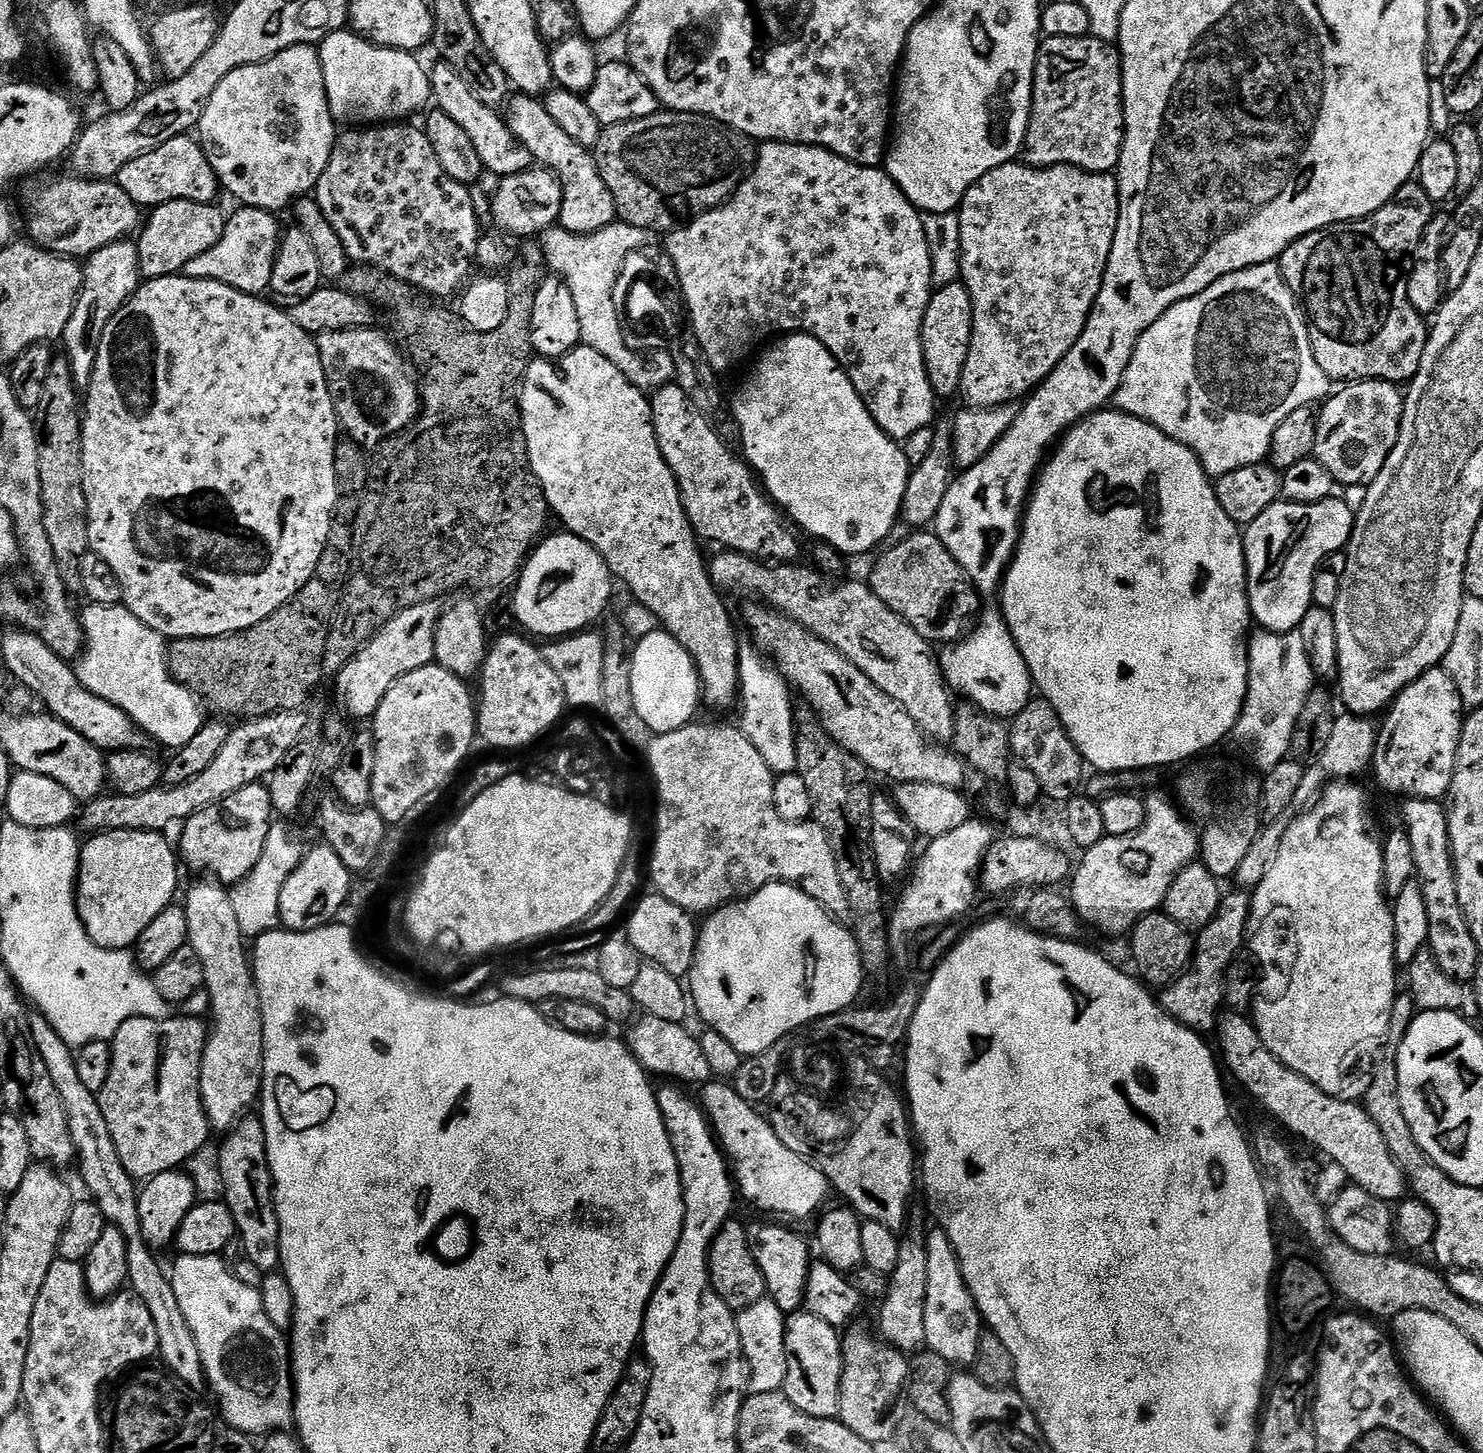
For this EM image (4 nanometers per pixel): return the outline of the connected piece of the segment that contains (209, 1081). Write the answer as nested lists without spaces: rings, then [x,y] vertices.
[[[208,882],[212,884],[196,884],[188,892],[188,897],[182,900],[182,907],[186,914],[186,922],[188,923],[188,943],[187,947],[193,948],[198,954],[198,959],[202,961],[202,974],[204,975],[204,988],[208,992],[208,1004],[212,1007],[212,1020],[210,1019],[210,1027],[208,1029],[208,1040],[204,1043],[204,1053],[200,1059],[200,1097],[204,1103],[204,1113],[208,1115],[209,1125],[213,1129],[216,1128],[220,1134],[227,1133],[228,1129],[235,1126],[236,1121],[249,1111],[248,1108],[257,1103],[260,1098],[260,1079],[264,1073],[264,1027],[262,1026],[262,1010],[260,1009],[260,999],[258,998],[258,990],[256,989],[256,979],[252,976],[252,966],[250,963],[250,952],[244,948],[244,932],[245,929],[238,922],[238,918],[234,915],[234,902],[232,901],[229,889],[221,886],[216,882]]]

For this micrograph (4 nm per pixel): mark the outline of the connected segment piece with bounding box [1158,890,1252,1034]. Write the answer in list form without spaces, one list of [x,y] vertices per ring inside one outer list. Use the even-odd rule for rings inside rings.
[[[1244,890],[1225,891],[1212,921],[1199,929],[1194,940],[1194,955],[1187,968],[1159,993],[1158,1003],[1165,1014],[1191,1032],[1212,1034],[1216,1031],[1218,1013],[1225,1003],[1224,985],[1228,969],[1245,947],[1247,920],[1250,918],[1251,895]]]

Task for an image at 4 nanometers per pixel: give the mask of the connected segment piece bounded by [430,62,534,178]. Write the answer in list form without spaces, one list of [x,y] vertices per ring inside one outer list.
[[[436,62],[436,65],[430,68],[430,79],[435,107],[450,114],[450,118],[454,118],[454,122],[458,122],[462,130],[466,130],[470,142],[474,142],[474,150],[478,150],[478,158],[482,158],[485,173],[493,172],[496,178],[503,178],[527,172],[533,167],[534,161],[530,150],[526,150],[526,146],[522,146],[522,142],[514,138],[514,134],[508,129],[505,117],[499,111],[482,106],[482,102],[478,102],[478,98],[470,94],[466,82],[462,82],[455,68],[443,62]]]

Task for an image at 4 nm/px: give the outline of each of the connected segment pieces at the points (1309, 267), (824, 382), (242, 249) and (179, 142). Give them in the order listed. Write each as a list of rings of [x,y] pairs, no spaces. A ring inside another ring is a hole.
[[[1409,182],[1403,184],[1398,190],[1395,200],[1392,200],[1386,206],[1382,206],[1374,214],[1370,214],[1361,220],[1350,220],[1346,224],[1332,224],[1328,228],[1306,234],[1301,240],[1295,240],[1294,243],[1288,245],[1287,250],[1280,256],[1278,261],[1280,272],[1283,274],[1286,283],[1290,286],[1292,293],[1296,295],[1296,299],[1306,317],[1308,337],[1312,343],[1314,358],[1318,362],[1318,366],[1322,366],[1322,370],[1327,374],[1329,381],[1388,380],[1390,383],[1400,386],[1405,382],[1411,382],[1418,374],[1420,363],[1422,362],[1422,354],[1426,350],[1430,328],[1426,323],[1425,317],[1421,316],[1420,312],[1414,310],[1414,306],[1410,306],[1408,273],[1410,271],[1410,261],[1415,257],[1418,246],[1430,226],[1433,215],[1434,203],[1427,196],[1426,190],[1417,182]]]
[[[794,332],[777,339],[773,344],[776,344],[773,348],[768,348],[760,357],[758,357],[759,355],[755,357],[755,360],[757,360],[756,365],[752,368],[752,373],[745,378],[744,385],[737,390],[736,397],[732,400],[732,420],[736,423],[737,430],[740,431],[741,449],[739,448],[739,451],[742,453],[748,467],[758,477],[763,491],[785,513],[788,511],[792,515],[793,521],[791,520],[791,523],[797,529],[805,528],[810,535],[817,536],[817,541],[823,542],[845,557],[860,556],[863,552],[878,547],[891,534],[896,520],[898,524],[901,519],[900,507],[902,506],[902,498],[906,494],[906,486],[910,475],[910,465],[904,456],[903,447],[891,436],[887,436],[874,422],[874,418],[870,414],[870,410],[865,406],[864,400],[858,394],[858,390],[854,390],[850,378],[844,373],[844,367],[837,362],[834,354],[830,354],[830,350],[826,350],[826,346],[822,346],[822,342],[818,342],[818,338],[808,336],[804,332]]]
[[[243,206],[237,209],[233,216],[229,215],[225,219],[222,238],[218,238],[218,242],[210,246],[206,254],[198,254],[194,262],[186,262],[183,275],[222,282],[239,292],[260,296],[269,291],[268,283],[274,270],[276,251],[280,249],[282,227],[273,213]]]
[[[188,134],[170,138],[170,142],[162,142],[162,146],[134,158],[134,162],[126,162],[126,166],[118,170],[114,182],[119,188],[126,190],[133,202],[144,210],[175,200],[210,204],[222,192],[220,182],[204,153],[204,147],[199,139]]]

